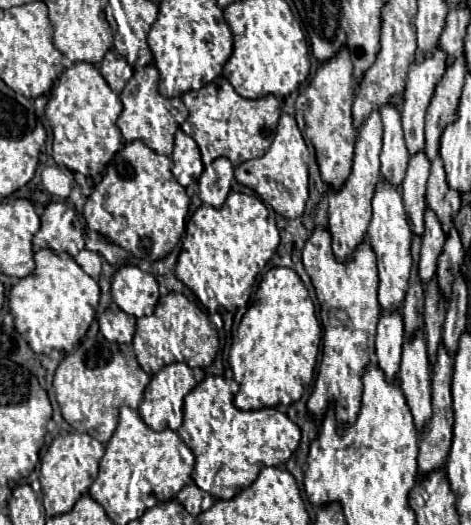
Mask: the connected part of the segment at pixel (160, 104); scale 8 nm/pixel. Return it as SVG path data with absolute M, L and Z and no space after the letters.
M155 65L135 69L133 77L129 79L129 83L125 85L125 89L119 95L121 103L123 103L123 111L119 115L117 127L119 127L125 141L139 139L145 145L149 145L155 153L171 155L175 131L181 127L181 123L185 123L187 109L181 99L161 97L157 91L157 81L159 81L159 73L157 73Z

